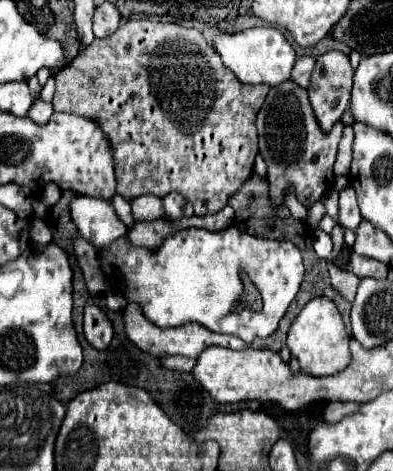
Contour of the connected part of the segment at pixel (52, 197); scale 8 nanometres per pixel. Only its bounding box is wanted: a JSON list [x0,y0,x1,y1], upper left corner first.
[42,183,61,206]

